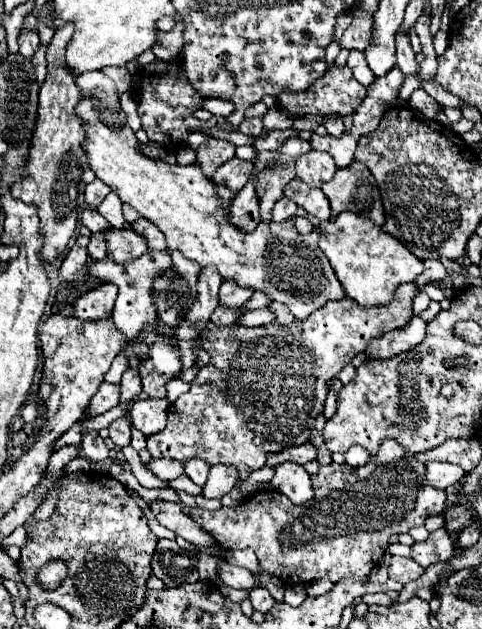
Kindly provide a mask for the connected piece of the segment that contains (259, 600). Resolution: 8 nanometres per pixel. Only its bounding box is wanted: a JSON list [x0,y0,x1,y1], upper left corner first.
[249,587,275,613]

